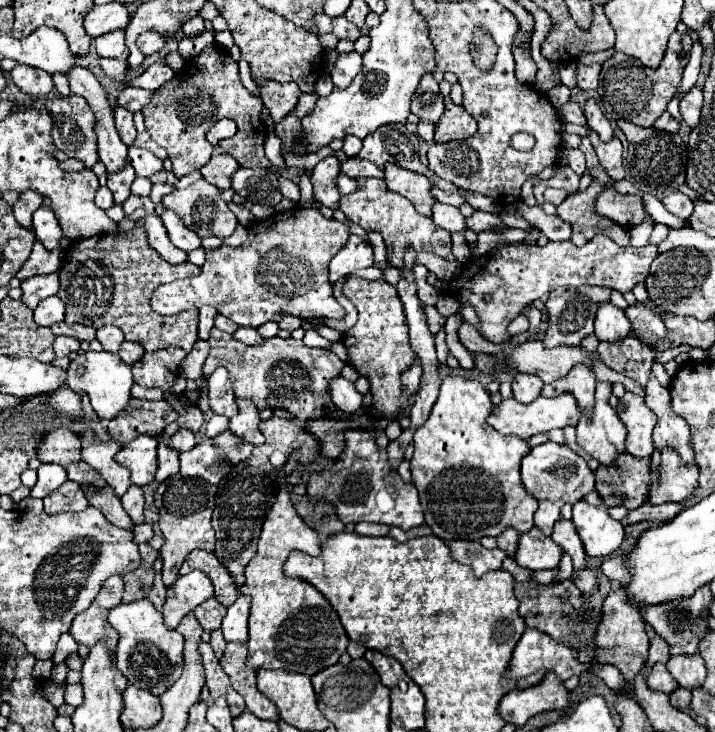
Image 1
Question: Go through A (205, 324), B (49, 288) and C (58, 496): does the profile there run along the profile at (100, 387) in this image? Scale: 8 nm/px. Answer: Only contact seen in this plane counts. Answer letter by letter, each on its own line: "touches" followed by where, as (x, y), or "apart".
A: apart
B: apart
C: apart

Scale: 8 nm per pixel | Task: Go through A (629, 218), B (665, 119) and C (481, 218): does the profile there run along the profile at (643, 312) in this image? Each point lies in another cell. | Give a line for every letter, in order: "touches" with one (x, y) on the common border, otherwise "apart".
A: apart
B: apart
C: apart

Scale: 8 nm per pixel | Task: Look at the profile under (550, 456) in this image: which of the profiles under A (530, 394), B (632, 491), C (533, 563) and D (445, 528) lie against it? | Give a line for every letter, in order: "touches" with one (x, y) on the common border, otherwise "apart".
A: apart
B: touches (595, 480)
C: touches (542, 532)
D: touches (526, 488)

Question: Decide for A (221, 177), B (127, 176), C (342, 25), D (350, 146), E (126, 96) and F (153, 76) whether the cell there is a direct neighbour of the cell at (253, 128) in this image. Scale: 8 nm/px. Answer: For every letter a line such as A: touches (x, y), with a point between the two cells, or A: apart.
A: touches (230, 155)
B: apart
C: apart
D: apart
E: touches (147, 102)
F: touches (164, 84)

